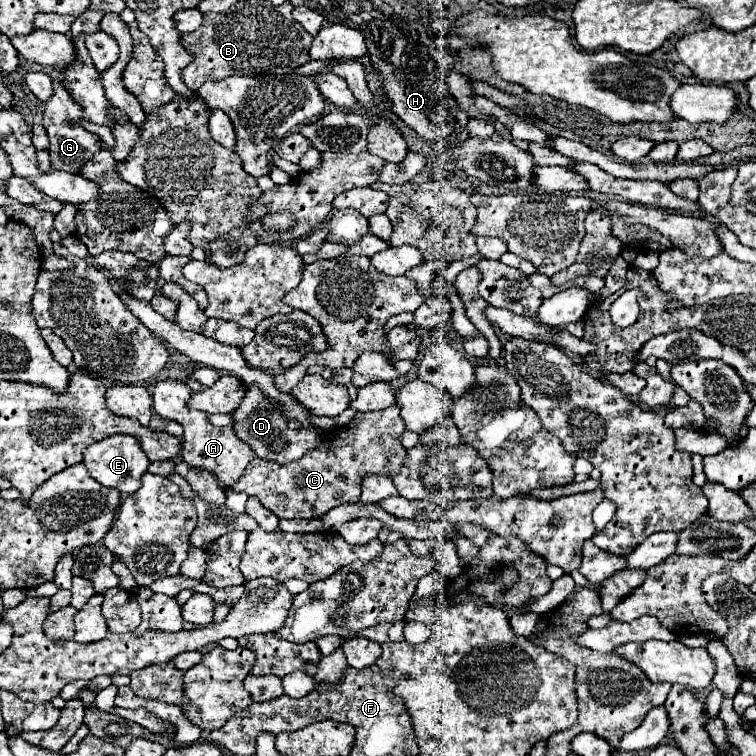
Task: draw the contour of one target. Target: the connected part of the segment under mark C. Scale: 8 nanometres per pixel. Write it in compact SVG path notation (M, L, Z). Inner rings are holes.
M393 404L385 410L357 414L357 418L343 426L327 432L327 446L307 452L301 460L291 464L275 464L255 458L243 472L243 476L225 490L245 492L257 498L267 510L275 512L285 520L299 518L321 518L331 508L359 502L363 476L377 474L393 478L405 460L405 448L399 442L405 426L399 416L399 406Z

